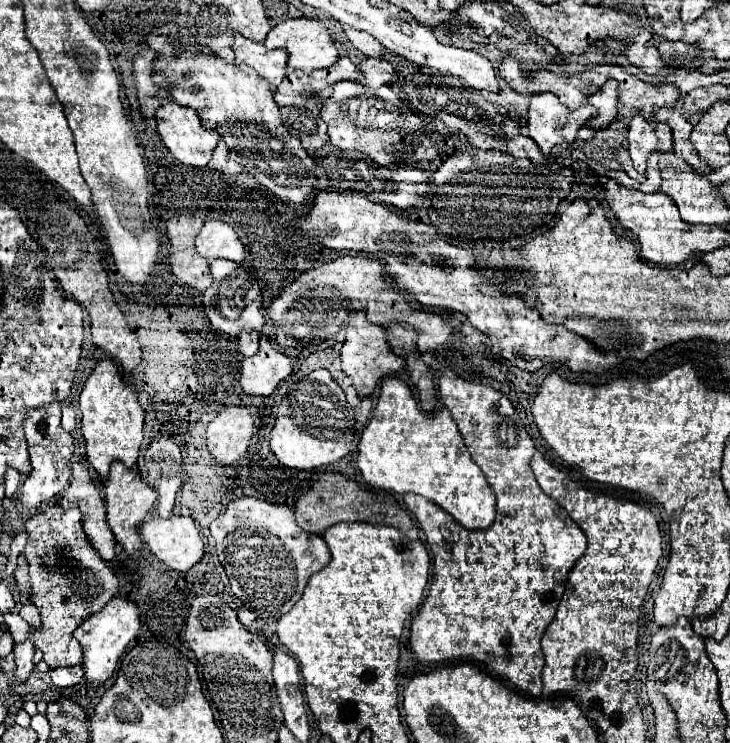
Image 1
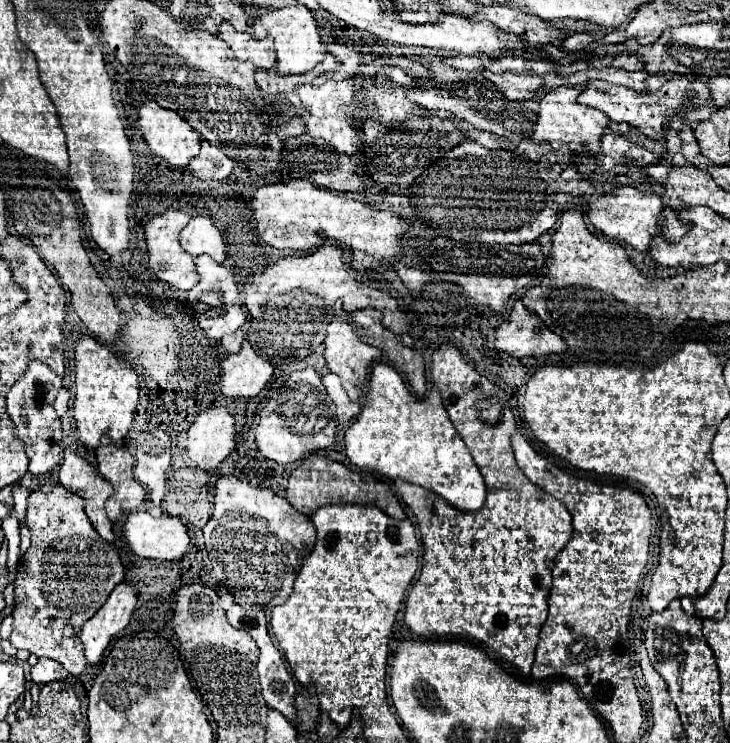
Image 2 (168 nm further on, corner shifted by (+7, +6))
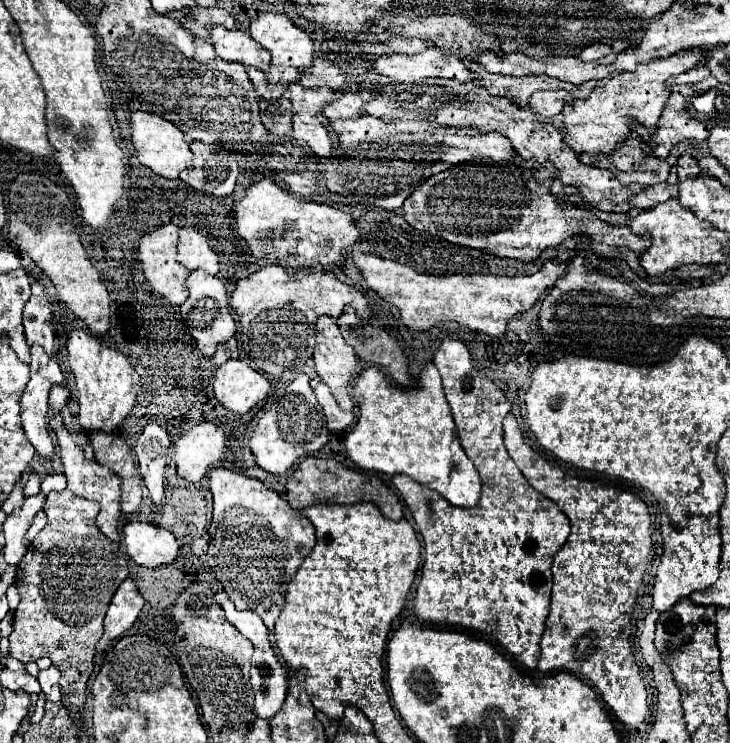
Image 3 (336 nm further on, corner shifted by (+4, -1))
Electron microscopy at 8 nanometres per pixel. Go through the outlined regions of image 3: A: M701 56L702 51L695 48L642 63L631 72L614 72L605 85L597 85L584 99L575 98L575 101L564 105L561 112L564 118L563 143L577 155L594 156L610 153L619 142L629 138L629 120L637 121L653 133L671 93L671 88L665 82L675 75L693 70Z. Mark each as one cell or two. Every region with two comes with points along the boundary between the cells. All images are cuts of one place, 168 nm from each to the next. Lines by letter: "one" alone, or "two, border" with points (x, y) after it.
A: one

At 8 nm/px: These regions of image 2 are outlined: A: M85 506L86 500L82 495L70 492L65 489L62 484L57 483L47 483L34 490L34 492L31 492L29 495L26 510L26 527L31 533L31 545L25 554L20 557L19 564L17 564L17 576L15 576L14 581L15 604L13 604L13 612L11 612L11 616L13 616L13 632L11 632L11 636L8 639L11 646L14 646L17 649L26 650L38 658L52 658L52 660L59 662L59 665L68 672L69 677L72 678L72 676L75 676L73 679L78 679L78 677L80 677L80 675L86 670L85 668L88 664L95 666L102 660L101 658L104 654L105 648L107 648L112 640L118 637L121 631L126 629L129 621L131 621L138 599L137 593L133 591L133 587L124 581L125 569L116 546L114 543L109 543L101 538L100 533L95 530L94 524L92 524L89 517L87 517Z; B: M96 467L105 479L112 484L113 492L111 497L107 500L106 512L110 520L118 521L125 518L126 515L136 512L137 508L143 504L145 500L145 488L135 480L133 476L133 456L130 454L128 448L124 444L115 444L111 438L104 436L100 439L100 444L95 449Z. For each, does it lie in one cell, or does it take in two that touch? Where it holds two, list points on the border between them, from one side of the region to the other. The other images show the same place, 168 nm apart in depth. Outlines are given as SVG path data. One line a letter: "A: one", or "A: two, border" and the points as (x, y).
A: two, border (123, 581), (108, 594), (98, 610), (80, 629), (80, 642), (88, 663)
B: one

